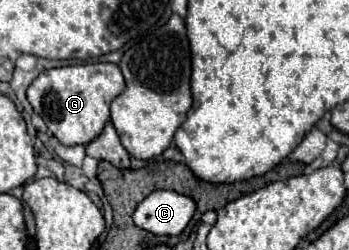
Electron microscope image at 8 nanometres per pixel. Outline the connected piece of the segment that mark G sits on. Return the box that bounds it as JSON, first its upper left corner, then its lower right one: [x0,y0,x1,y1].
[28,64,126,146]

